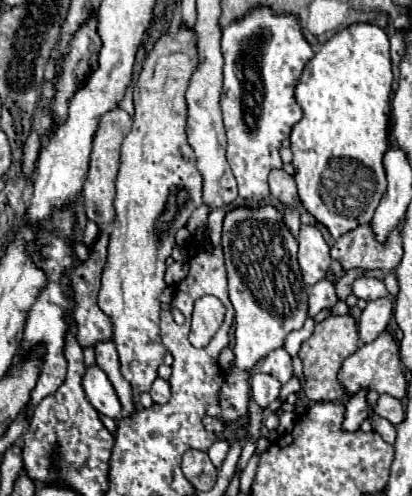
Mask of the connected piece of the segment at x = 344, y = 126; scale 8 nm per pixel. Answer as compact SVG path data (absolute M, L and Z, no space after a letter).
M351 24L345 30L335 32L335 36L331 36L325 44L321 44L319 52L307 62L303 76L295 88L295 100L299 102L301 110L303 110L303 118L293 126L291 130L291 152L293 152L293 168L295 168L295 182L299 188L299 200L305 206L305 210L319 220L321 224L325 224L331 232L333 238L339 238L341 234L361 226L361 224L369 224L373 218L373 210L377 208L381 196L385 194L387 182L385 182L385 168L383 168L383 156L389 148L389 114L391 114L391 58L389 58L389 40L387 34L375 26L375 24Z

